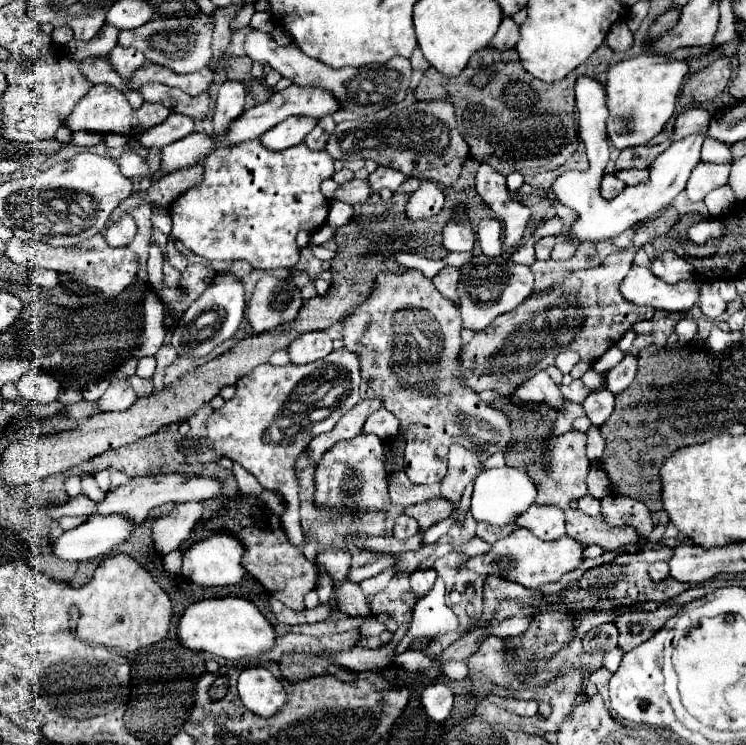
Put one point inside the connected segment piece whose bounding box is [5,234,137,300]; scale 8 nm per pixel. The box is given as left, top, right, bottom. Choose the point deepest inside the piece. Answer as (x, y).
(97, 265)

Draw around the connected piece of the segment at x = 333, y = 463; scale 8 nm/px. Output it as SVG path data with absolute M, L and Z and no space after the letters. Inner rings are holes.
M359 434L347 442L337 442L315 468L315 506L319 510L345 510L365 506L365 510L387 512L387 470L383 442L373 434Z

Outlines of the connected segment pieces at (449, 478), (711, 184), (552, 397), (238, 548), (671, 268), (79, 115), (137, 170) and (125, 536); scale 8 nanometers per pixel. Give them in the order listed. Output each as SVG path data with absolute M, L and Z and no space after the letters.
M451 446L447 476L441 482L441 496L455 504L461 498L467 484L471 484L481 470L483 464L479 462L479 454L461 446Z
M699 162L693 172L691 178L687 182L687 198L691 202L699 202L703 200L711 190L727 184L727 176L729 176L729 164L711 164L711 162Z
M545 370L537 372L533 378L517 386L513 394L525 402L545 402L551 408L557 408L557 410L563 408L563 394L559 392L557 384L549 378Z
M213 534L197 544L193 544L183 554L183 578L199 584L203 588L217 588L217 586L235 586L241 584L247 578L247 572L243 568L243 554L245 546L241 538L235 538L231 534Z
M663 252L663 254L655 256L651 262L651 272L669 284L695 278L693 266L685 258L677 256L675 252Z
M95 84L89 94L85 94L79 104L73 108L73 112L67 116L65 126L69 130L85 130L85 132L115 132L115 134L131 134L137 136L145 132L147 128L153 128L161 124L169 116L169 110L161 104L143 102L139 110L133 110L125 98L125 94L109 84Z
M127 152L123 154L119 160L119 170L127 176L127 178L141 178L147 176L147 164L143 162L143 158L135 152Z
M107 514L107 516L91 516L87 518L87 522L83 522L81 526L63 532L53 546L53 554L59 556L61 560L73 560L73 562L83 562L83 560L93 560L97 556L105 556L109 552L113 552L117 546L125 544L131 540L133 532L135 532L137 524L131 522L131 518L127 514Z

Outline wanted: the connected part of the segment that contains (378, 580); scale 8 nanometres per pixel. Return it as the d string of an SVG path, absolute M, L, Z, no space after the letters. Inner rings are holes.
M389 567L377 576L363 580L359 583L359 586L364 590L364 594L377 594L385 589L387 583L395 574L399 573L402 573L402 571L394 567Z

